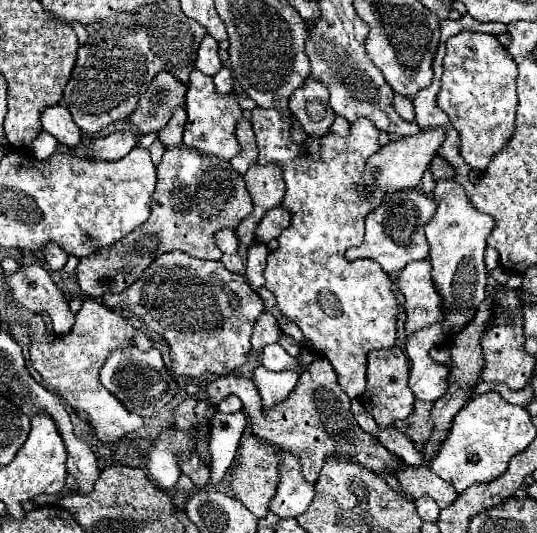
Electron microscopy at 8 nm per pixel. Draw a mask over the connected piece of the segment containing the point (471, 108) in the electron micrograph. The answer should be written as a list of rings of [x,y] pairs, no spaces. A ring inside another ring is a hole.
[[[463,30],[457,36],[451,36],[447,42],[447,54],[443,60],[443,78],[441,90],[437,94],[437,106],[449,116],[451,124],[459,132],[461,138],[461,156],[473,170],[487,170],[489,162],[497,152],[507,146],[515,130],[515,110],[517,110],[517,94],[515,94],[515,80],[517,80],[517,64],[507,48],[501,46],[495,34],[483,32],[469,32]]]

